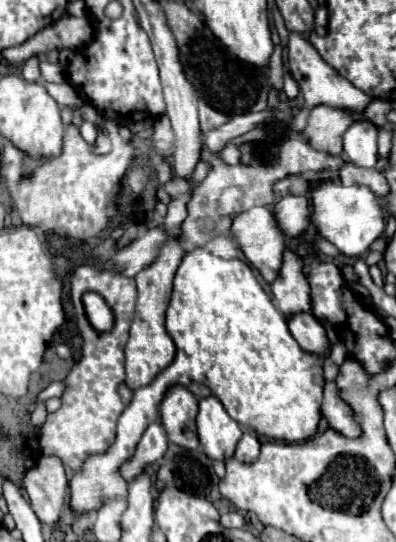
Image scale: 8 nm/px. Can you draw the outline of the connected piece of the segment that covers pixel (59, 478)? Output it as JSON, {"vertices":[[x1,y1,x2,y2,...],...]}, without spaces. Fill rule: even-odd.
{"vertices":[[56,456,40,458,40,462,26,472,24,490,28,492,30,506,42,524,54,526,60,522,68,480,64,464]]}

